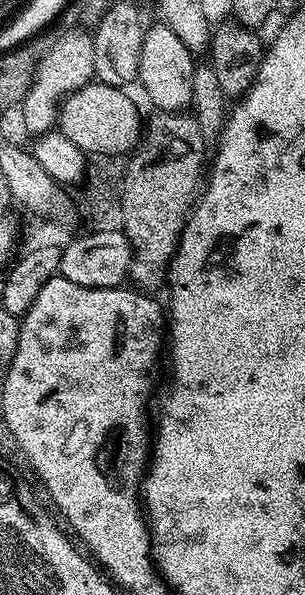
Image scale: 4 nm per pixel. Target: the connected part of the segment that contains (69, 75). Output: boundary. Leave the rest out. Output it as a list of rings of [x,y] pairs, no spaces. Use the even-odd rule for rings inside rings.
[[[71,28],[63,32],[43,52],[39,65],[33,68],[31,85],[21,101],[25,114],[25,130],[32,136],[44,136],[56,127],[60,104],[74,91],[95,80],[93,42],[90,31]]]

